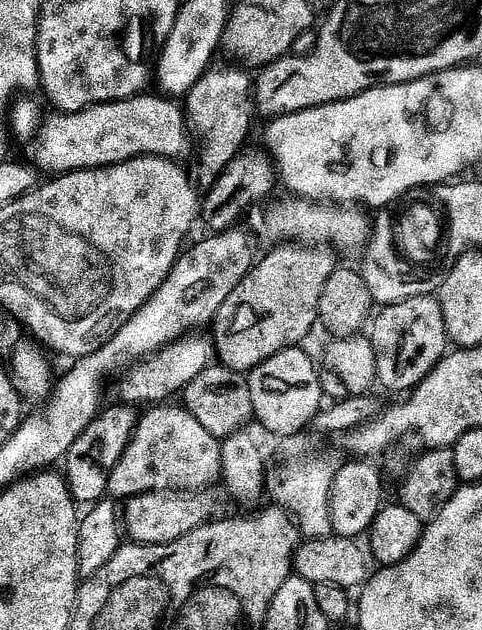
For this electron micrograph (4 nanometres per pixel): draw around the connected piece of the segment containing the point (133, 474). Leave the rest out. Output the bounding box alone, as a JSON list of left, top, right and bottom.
[108,406,221,498]

